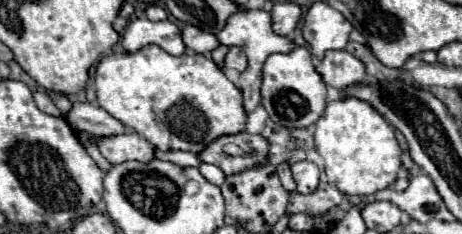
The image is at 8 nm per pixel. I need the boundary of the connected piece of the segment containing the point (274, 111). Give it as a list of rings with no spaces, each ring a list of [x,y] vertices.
[[[296,47],[286,55],[270,55],[264,63],[262,107],[276,125],[288,129],[306,129],[318,121],[326,109],[326,85],[314,69],[314,59],[306,47]]]

